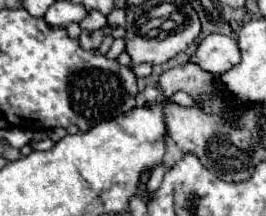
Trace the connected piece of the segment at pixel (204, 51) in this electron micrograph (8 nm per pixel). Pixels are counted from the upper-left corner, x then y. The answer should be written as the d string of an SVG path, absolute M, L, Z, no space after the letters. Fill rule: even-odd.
M209 35L199 43L191 61L201 65L205 71L223 75L225 71L229 71L229 67L235 67L241 61L241 51L235 37Z

